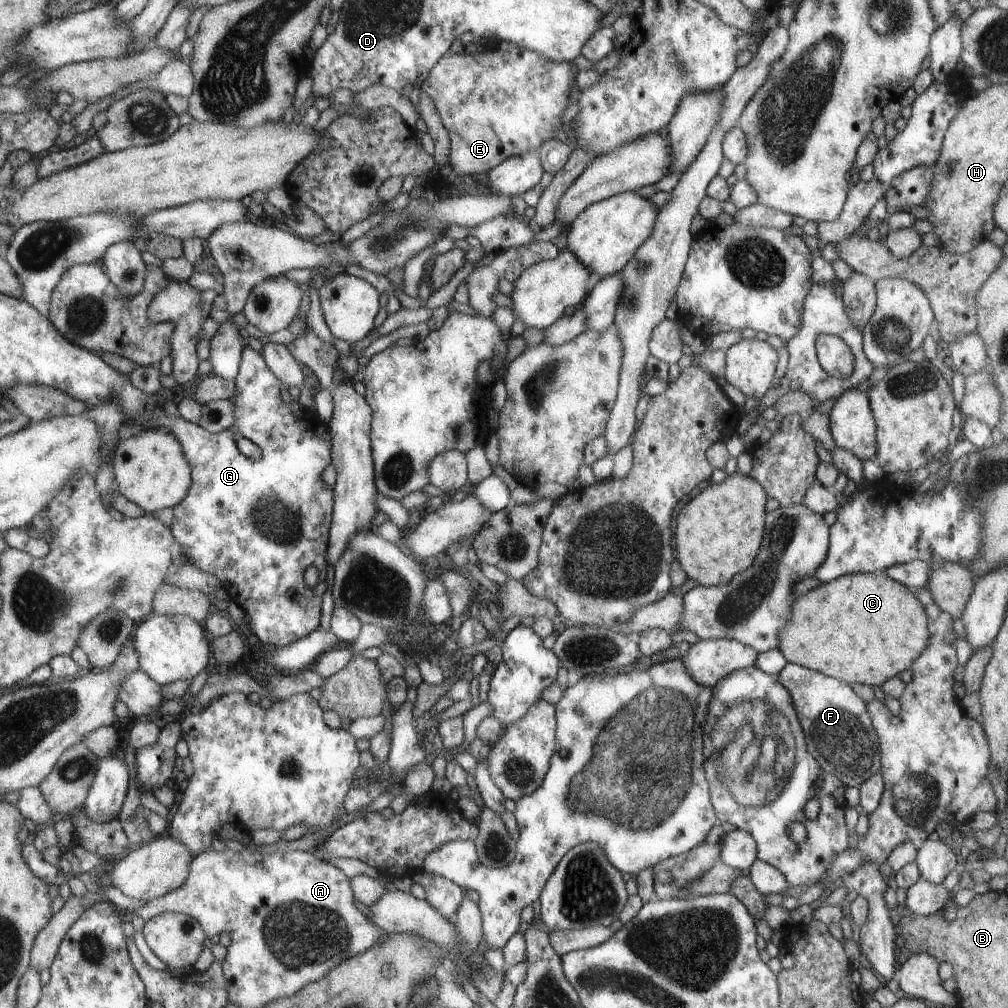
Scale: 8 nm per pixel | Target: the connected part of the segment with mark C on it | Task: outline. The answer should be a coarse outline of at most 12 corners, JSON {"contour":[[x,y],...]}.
{"contour":[[883,571],[796,595],[787,663],[876,687],[929,638]]}

